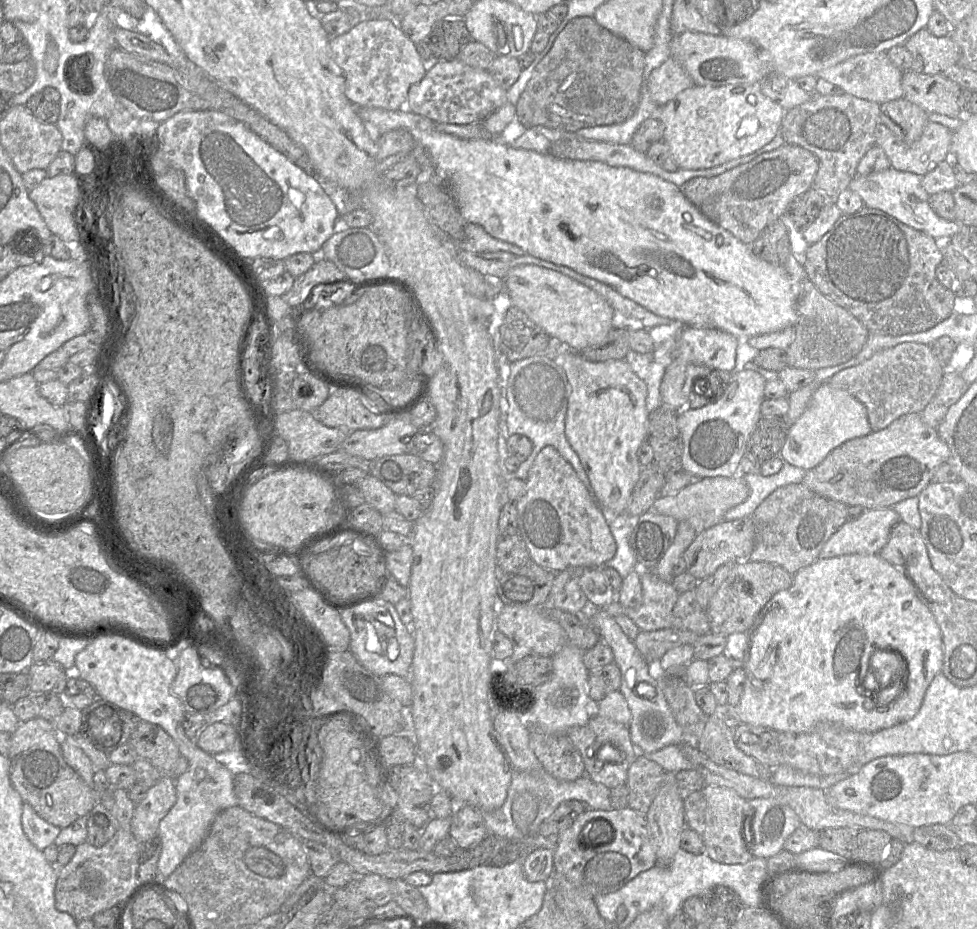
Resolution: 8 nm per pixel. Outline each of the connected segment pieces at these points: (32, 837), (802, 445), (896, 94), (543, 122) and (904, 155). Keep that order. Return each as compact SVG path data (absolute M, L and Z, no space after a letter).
M28 803L23 804L21 824L29 841L40 851L54 843L61 831L61 828L42 819Z
M823 383L814 392L803 414L791 426L779 456L783 462L808 471L843 443L871 432L866 407L847 391Z
M869 52L849 57L821 70L816 77L840 87L846 94L882 104L903 97L902 73L903 71L891 62L886 52Z
M576 17L535 67L515 104L515 119L526 129L545 126L567 132L622 123L638 108L644 66L644 51L602 27L593 17Z
M928 121L923 129L921 137L913 144L906 144L901 141L881 122L877 124L874 133L875 145L884 150L890 161L891 167L896 170L923 176L932 171L941 161L950 159L950 146L953 132L941 124Z

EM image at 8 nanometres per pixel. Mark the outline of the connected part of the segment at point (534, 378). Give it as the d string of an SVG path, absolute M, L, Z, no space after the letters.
M533 356L509 364L508 369L502 373L502 394L508 402L508 410L506 416L507 434L519 434L529 438L532 442L532 452L526 460L521 462L519 468L514 473L514 476L526 480L533 461L546 446L555 448L573 467L577 476L582 480L588 492L593 495L589 478L581 464L579 456L573 450L567 440L565 434L565 423L568 409L568 401L571 394L571 386L564 370L557 365L553 360L546 356Z

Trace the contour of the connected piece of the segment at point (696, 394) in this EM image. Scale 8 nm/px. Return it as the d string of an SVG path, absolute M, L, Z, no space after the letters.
M715 369L707 377L696 379L685 408L697 409L717 402L724 395L731 377L732 372Z

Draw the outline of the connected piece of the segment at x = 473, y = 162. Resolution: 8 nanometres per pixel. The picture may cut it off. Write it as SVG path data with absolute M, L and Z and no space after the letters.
M431 132L425 138L425 148L434 164L438 177L449 186L459 212L467 223L481 226L489 235L520 247L526 254L563 265L614 288L656 315L679 321L685 327L717 329L737 339L773 333L793 327L797 321L797 299L800 294L798 281L793 280L784 267L772 265L757 257L751 246L734 237L730 232L706 218L675 184L654 174L639 172L628 167L614 167L593 160L559 158L551 153L513 148L490 140L464 140L442 132Z

